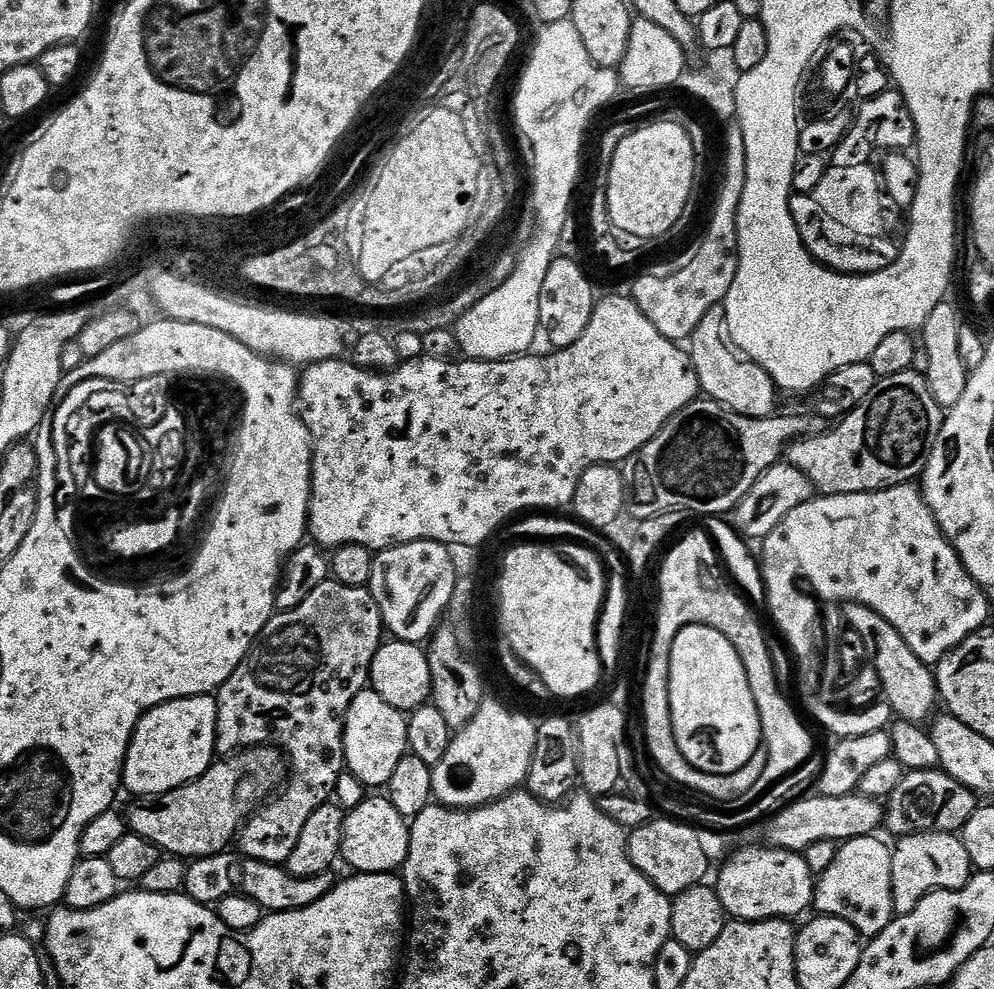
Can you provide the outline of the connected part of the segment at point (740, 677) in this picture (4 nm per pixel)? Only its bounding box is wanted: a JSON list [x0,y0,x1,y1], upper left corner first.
[670,624,762,776]

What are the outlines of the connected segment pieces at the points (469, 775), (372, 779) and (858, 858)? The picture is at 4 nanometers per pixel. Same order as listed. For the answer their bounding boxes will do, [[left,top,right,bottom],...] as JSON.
[[433,698,537,808],[344,690,409,790],[814,835,894,938]]

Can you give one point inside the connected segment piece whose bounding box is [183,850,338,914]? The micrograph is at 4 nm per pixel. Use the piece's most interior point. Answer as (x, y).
(210, 879)

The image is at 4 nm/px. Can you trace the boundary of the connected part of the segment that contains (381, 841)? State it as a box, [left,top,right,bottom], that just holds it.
[340,795,410,872]

